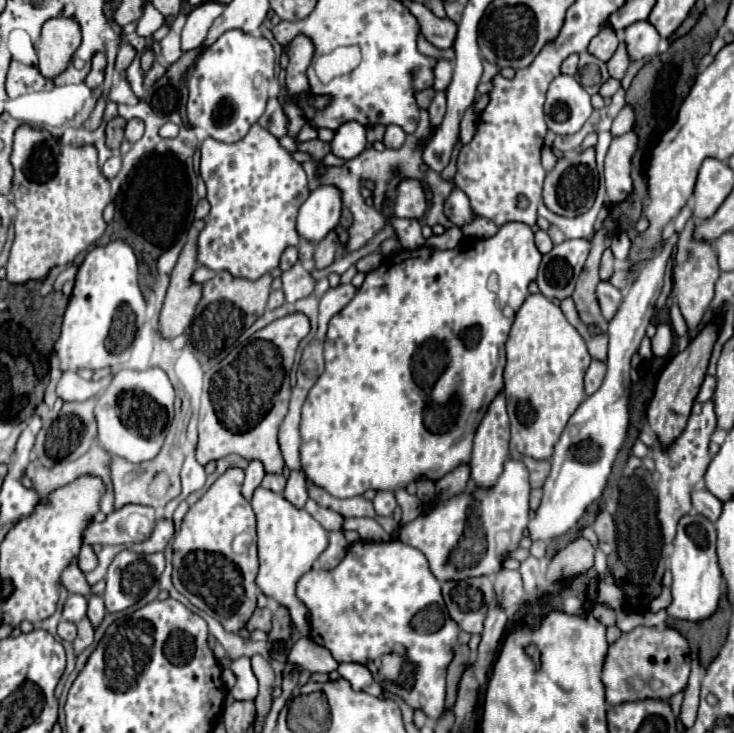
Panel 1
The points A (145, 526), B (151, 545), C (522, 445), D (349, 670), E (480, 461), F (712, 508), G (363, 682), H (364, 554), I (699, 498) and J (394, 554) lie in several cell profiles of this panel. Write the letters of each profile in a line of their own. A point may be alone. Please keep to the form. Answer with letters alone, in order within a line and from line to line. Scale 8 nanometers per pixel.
A
B
C
D G
E
F I
H J

